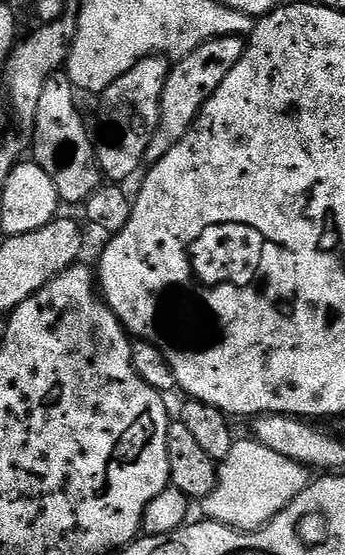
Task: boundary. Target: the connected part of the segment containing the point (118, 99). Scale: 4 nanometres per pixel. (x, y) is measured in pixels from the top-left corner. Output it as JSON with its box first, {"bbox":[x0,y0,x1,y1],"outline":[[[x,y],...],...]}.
{"bbox":[94,56,171,183],"outline":[[[165,56],[145,57],[100,95],[99,101],[102,102],[98,105],[98,125],[102,130],[96,133],[94,153],[107,182],[126,183],[138,168],[143,168],[148,143],[152,143],[152,135],[160,119],[162,92],[170,67],[171,62]]]}

